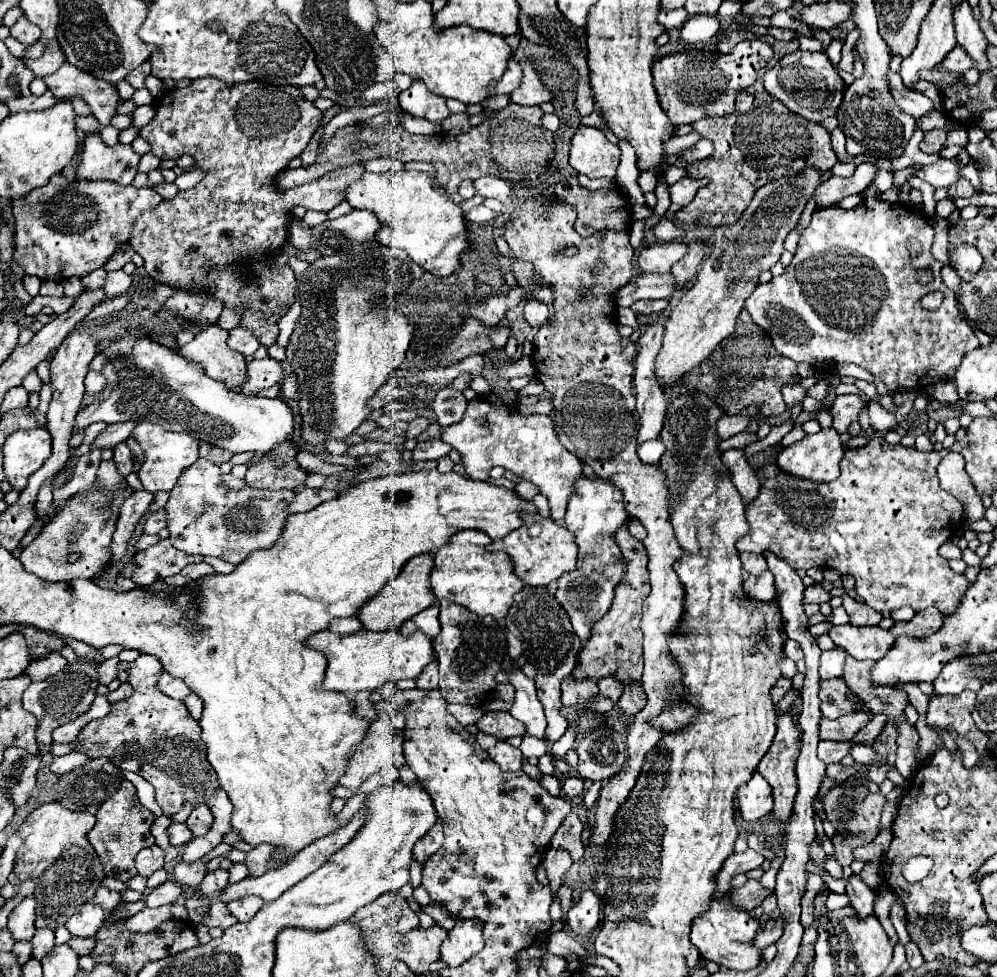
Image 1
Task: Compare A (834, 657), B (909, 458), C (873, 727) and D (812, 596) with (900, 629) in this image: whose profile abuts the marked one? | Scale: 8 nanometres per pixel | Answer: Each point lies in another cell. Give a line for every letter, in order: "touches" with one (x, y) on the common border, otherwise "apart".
A: apart
B: touches (933, 607)
C: apart
D: apart

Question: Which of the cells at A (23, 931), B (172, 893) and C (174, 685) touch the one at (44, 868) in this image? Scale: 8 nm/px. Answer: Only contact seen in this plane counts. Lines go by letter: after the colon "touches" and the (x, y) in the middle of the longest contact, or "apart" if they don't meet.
A: touches (35, 910)
B: apart
C: apart

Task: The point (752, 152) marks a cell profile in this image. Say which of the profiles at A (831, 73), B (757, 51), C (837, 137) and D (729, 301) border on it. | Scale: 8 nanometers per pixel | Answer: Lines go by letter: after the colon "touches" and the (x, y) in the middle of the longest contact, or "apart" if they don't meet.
A: touches (788, 108)
B: touches (713, 116)
C: touches (832, 147)
D: touches (764, 185)

